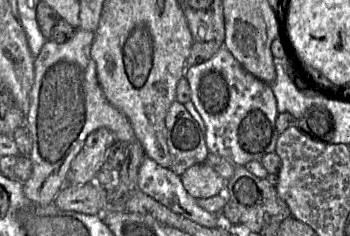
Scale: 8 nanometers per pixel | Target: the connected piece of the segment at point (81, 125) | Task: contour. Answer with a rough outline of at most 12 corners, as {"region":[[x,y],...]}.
{"region":[[78,28],[34,60],[25,118],[32,175],[53,203],[90,133],[137,140],[110,104]]}

